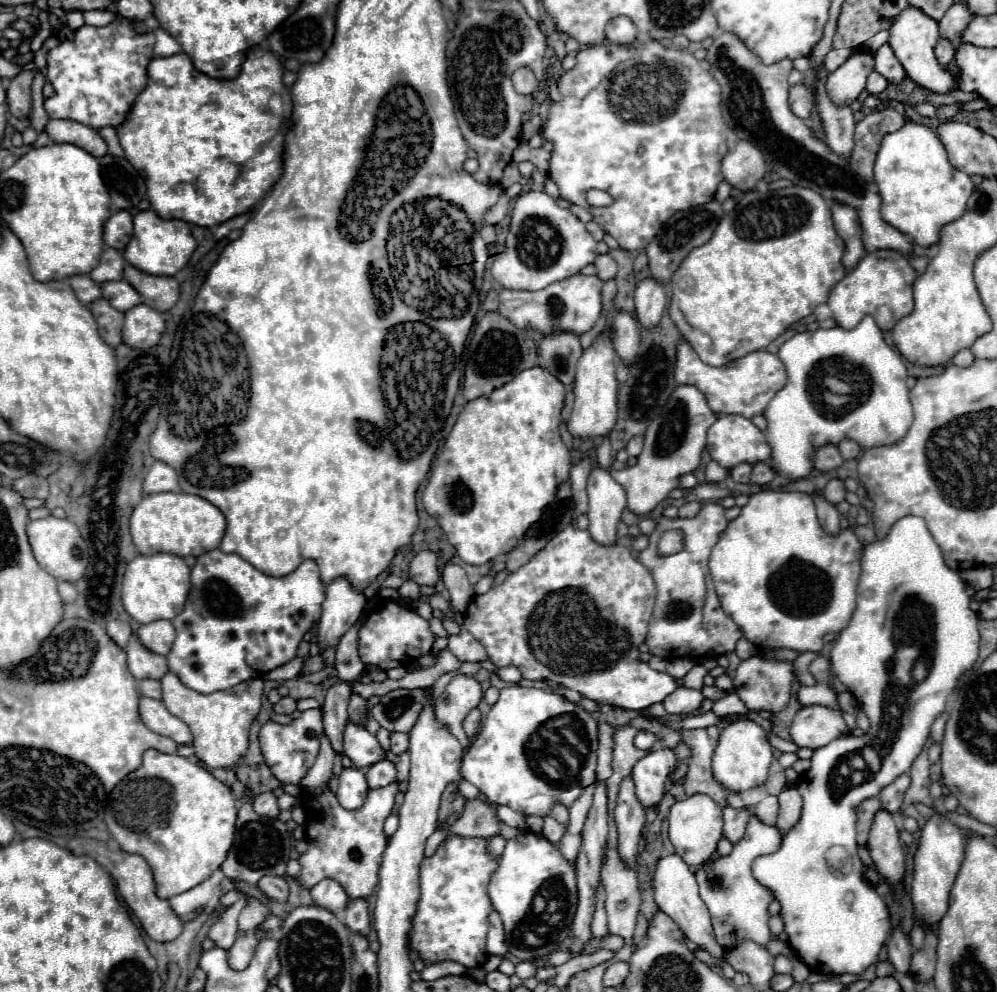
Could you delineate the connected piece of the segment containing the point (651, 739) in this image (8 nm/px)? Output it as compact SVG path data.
M640 731L636 735L636 739L634 739L634 745L638 749L652 749L654 743L656 743L656 735L654 733L648 733L648 731Z

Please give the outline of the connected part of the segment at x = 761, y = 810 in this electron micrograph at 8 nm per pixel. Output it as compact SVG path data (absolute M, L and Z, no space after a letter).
M768 795L764 797L756 807L754 807L754 815L760 817L760 821L764 821L766 825L776 825L776 815L778 815L778 799Z

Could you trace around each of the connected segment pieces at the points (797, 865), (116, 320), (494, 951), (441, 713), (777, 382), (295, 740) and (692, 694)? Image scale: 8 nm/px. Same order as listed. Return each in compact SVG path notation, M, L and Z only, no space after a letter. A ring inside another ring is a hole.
M902 517L892 525L884 539L868 543L862 551L860 567L862 573L856 589L858 607L848 627L836 635L830 661L840 683L852 695L856 693L856 703L870 719L870 731L862 737L838 737L814 751L810 757L812 767L798 783L798 791L804 799L800 821L782 837L778 851L758 857L752 865L754 877L768 887L782 905L780 915L792 949L812 971L824 975L860 975L866 967L878 961L880 947L886 943L892 923L886 903L862 875L864 865L856 853L856 807L864 799L876 797L898 775L910 769L930 735L934 719L944 711L950 691L956 687L960 675L974 665L980 643L980 617L970 609L966 585L960 575L944 563L942 551L932 539L922 517ZM906 597L922 601L924 615L922 621L916 621L918 617L908 621L908 637L898 637L898 633L894 633L896 613L902 609Z
M96 299L90 303L90 311L98 321L98 333L100 337L116 347L122 343L122 325L124 325L124 313L118 309L112 309L112 305L106 299Z
M496 911L490 913L490 931L488 931L488 941L486 941L486 951L488 955L506 955L508 947L504 943L504 929L500 915Z
M456 675L434 703L438 721L450 727L450 731L456 735L462 747L470 745L462 729L462 721L470 709L478 707L480 699L482 699L480 683L472 675Z
M678 343L674 379L678 385L692 385L700 389L714 413L736 413L752 419L754 415L762 415L770 399L786 385L786 369L780 359L768 351L754 351L744 355L742 359L738 359L738 367L710 367L700 361L700 357L688 343Z
M320 709L304 711L292 725L278 725L274 721L268 721L260 731L260 749L264 753L268 767L274 773L274 777L280 779L282 783L298 785L302 775L316 761L322 733L324 733L324 729L322 729L322 711Z
M680 685L674 693L670 693L662 705L670 715L690 715L696 709L700 709L704 701L704 695L700 689L688 689L684 685Z

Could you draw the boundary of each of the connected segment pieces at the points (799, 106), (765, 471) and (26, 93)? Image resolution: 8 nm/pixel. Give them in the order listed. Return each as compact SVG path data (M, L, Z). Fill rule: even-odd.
M804 83L790 87L790 107L800 119L810 119L814 113L814 95Z
M760 461L760 463L756 463L752 467L752 481L750 483L754 483L754 485L768 485L774 479L774 475L776 475L774 467L768 461Z
M22 71L8 85L8 109L18 119L30 117L30 109L32 109L30 85L32 85L32 79L34 79L32 71Z

